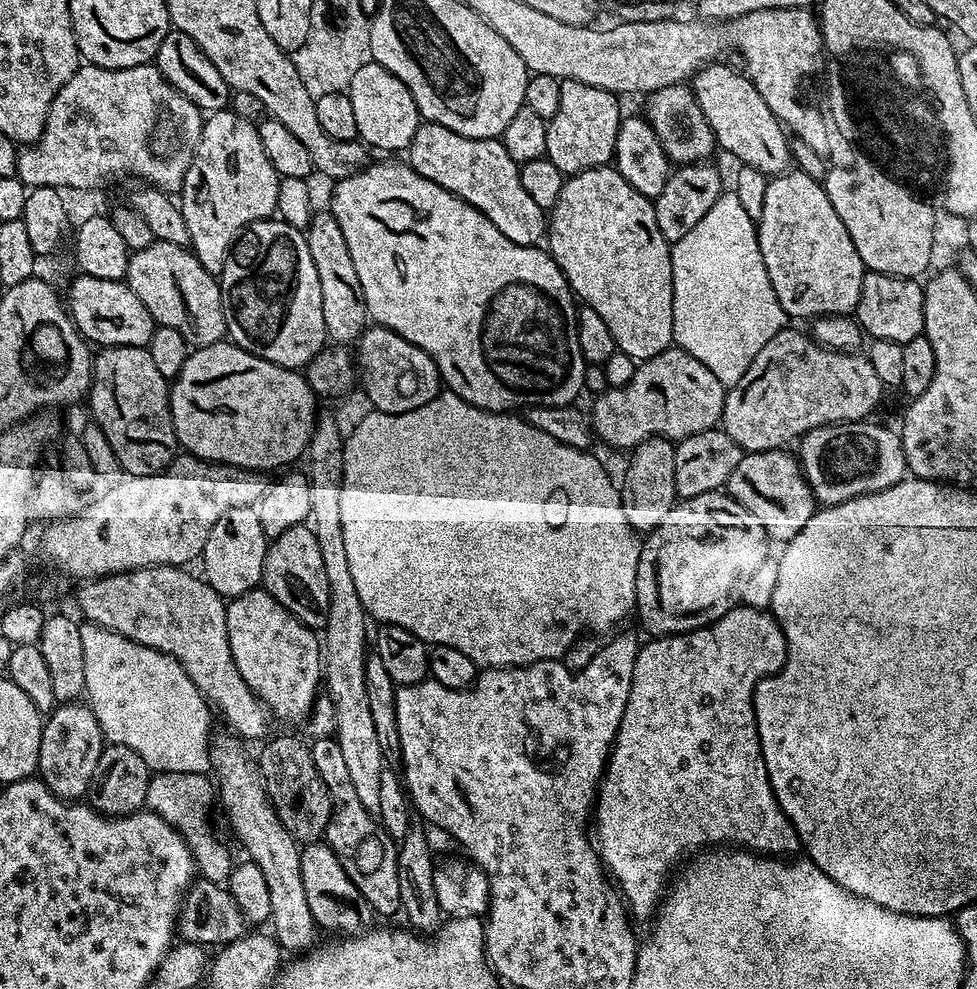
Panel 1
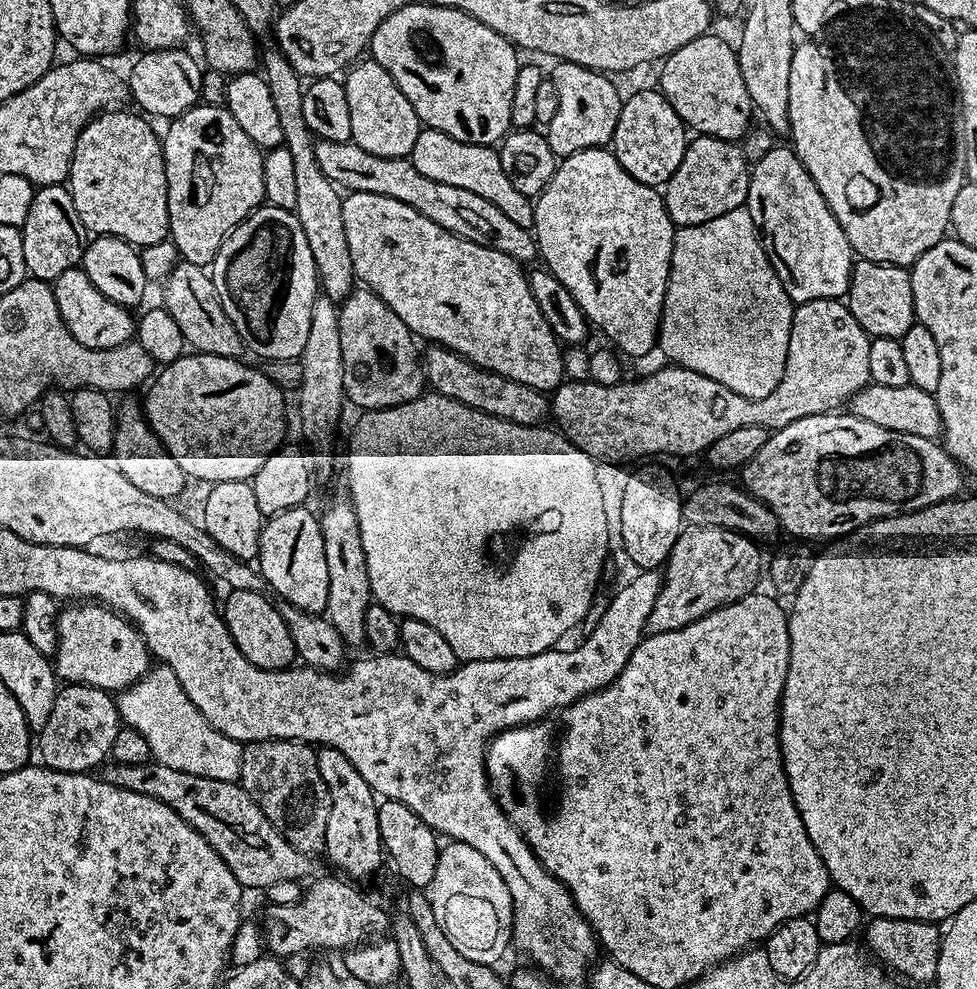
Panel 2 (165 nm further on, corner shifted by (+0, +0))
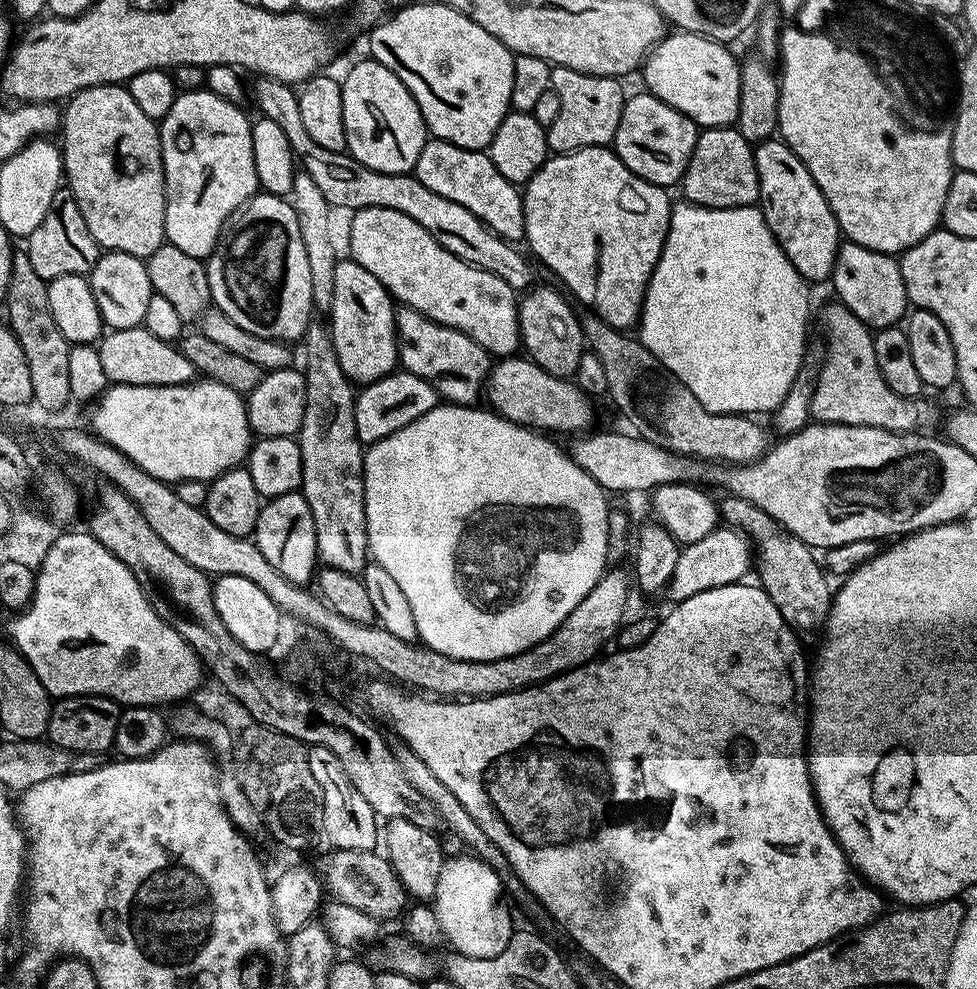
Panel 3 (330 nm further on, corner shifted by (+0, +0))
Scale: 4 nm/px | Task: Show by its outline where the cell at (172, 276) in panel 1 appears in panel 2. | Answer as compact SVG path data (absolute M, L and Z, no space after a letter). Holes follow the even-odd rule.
M177 263L168 279L163 281L162 288L162 306L170 314L170 318L178 322L178 330L182 330L184 343L189 349L211 356L240 358L245 355L244 342L238 330L234 330L230 318L226 318L226 310L222 310L211 275L201 265Z

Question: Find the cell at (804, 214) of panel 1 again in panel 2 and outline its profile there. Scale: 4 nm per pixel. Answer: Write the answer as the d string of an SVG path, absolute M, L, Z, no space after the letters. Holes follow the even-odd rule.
M775 146L760 162L751 165L746 207L750 218L758 221L764 252L768 255L774 274L778 274L778 282L782 282L782 290L786 290L793 305L811 300L839 300L847 297L854 263L852 247L838 218L834 218L826 198L822 198L814 178L810 178L791 147Z

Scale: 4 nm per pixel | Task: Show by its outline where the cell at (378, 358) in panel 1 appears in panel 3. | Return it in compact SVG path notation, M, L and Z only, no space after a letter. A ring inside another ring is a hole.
M337 259L334 266L334 294L330 309L330 331L338 362L353 385L373 384L398 364L396 308L382 282L354 259Z

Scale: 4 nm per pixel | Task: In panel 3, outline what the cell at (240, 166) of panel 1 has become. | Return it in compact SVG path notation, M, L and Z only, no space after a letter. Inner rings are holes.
M201 90L180 92L163 120L159 121L162 162L164 163L164 235L167 243L178 246L190 258L207 261L228 217L257 195L260 183L254 170L253 121L240 104L223 100L218 94Z

